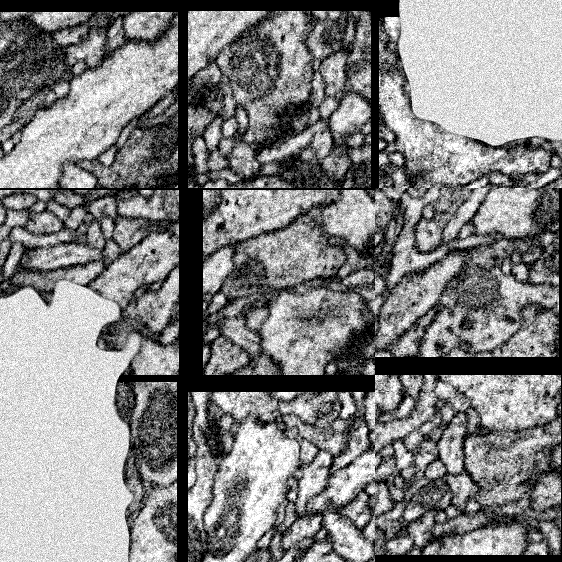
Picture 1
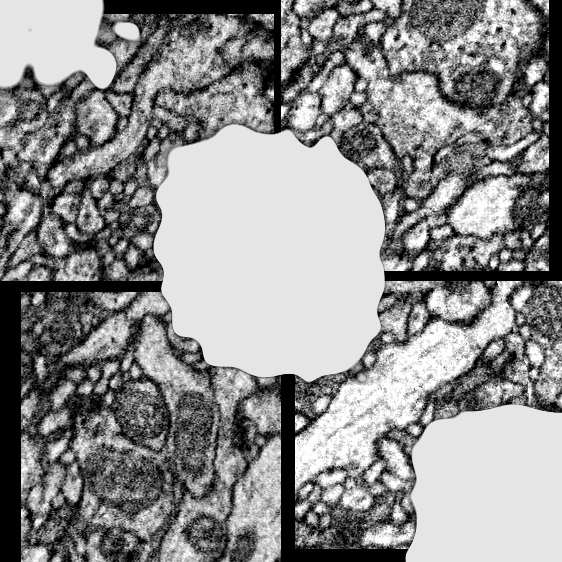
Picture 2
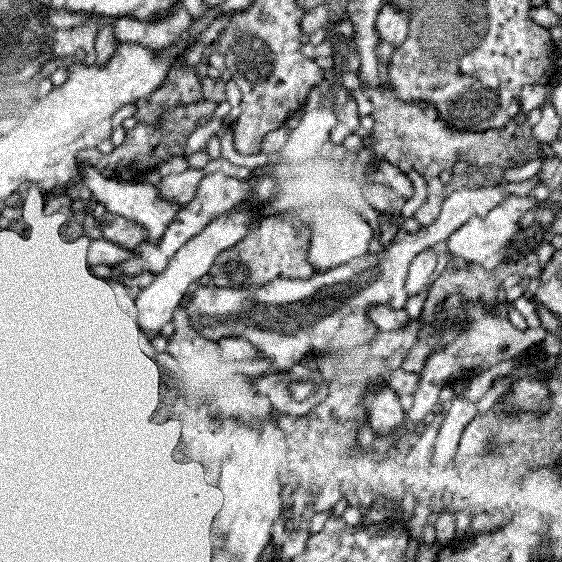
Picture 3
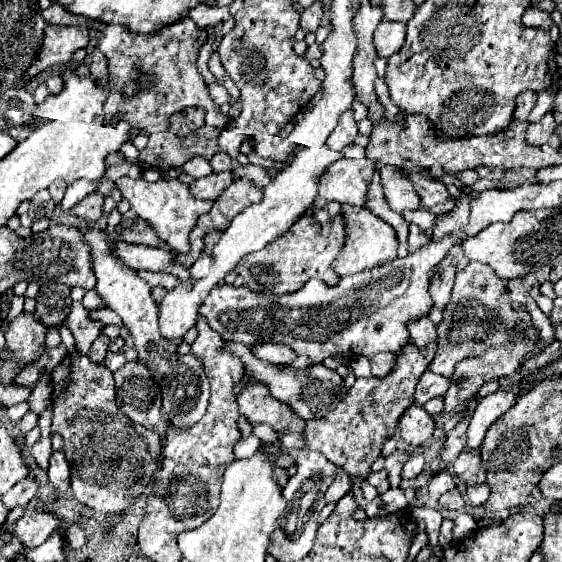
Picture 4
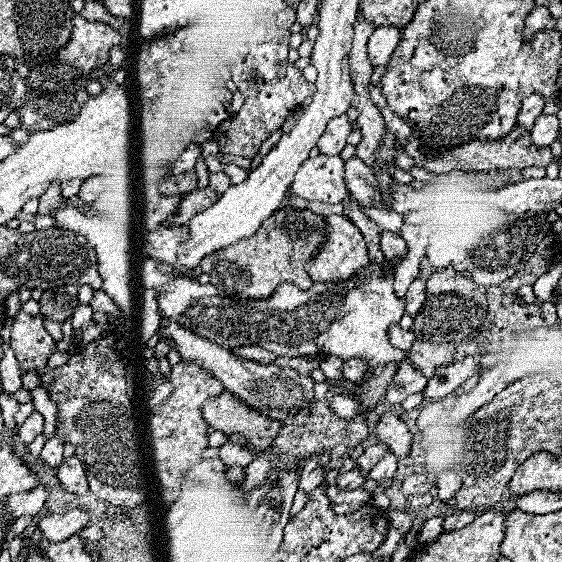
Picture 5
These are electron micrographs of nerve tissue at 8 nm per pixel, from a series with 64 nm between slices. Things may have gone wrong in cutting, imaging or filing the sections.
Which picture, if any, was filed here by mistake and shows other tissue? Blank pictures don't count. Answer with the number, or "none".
none

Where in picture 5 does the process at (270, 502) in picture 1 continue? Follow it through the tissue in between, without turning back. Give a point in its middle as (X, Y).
(183, 557)

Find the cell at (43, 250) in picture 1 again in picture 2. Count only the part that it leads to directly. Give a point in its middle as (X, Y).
(386, 535)

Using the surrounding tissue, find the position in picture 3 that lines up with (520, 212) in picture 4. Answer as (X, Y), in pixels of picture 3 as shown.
(495, 210)

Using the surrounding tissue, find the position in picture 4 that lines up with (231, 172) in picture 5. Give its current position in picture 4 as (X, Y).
(266, 172)

